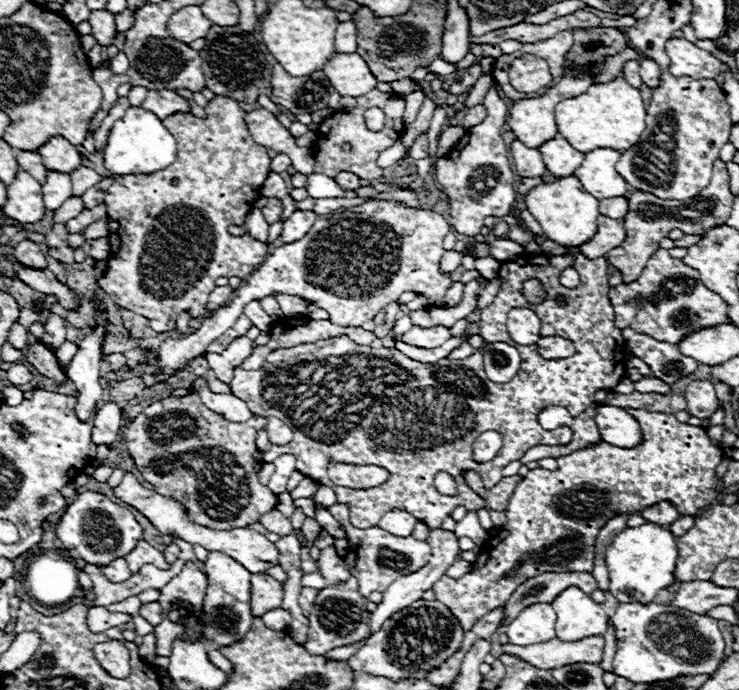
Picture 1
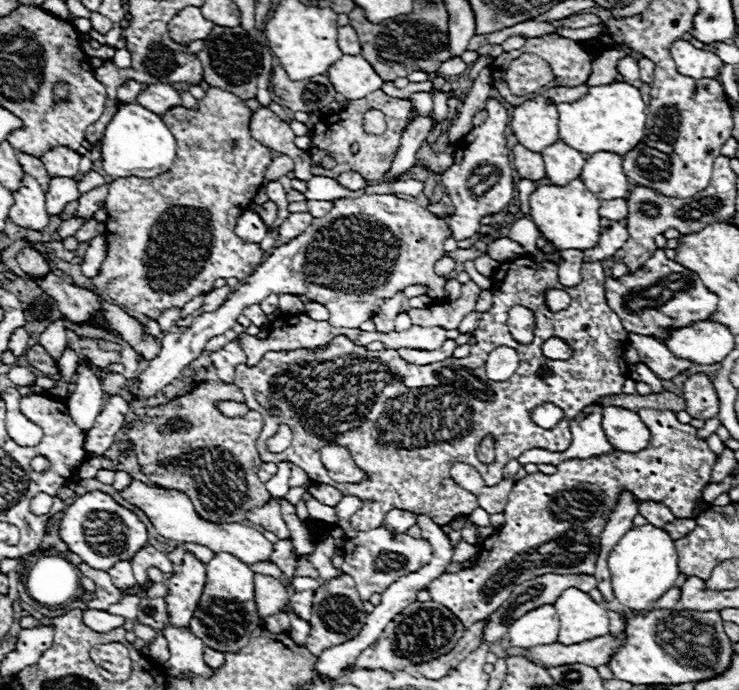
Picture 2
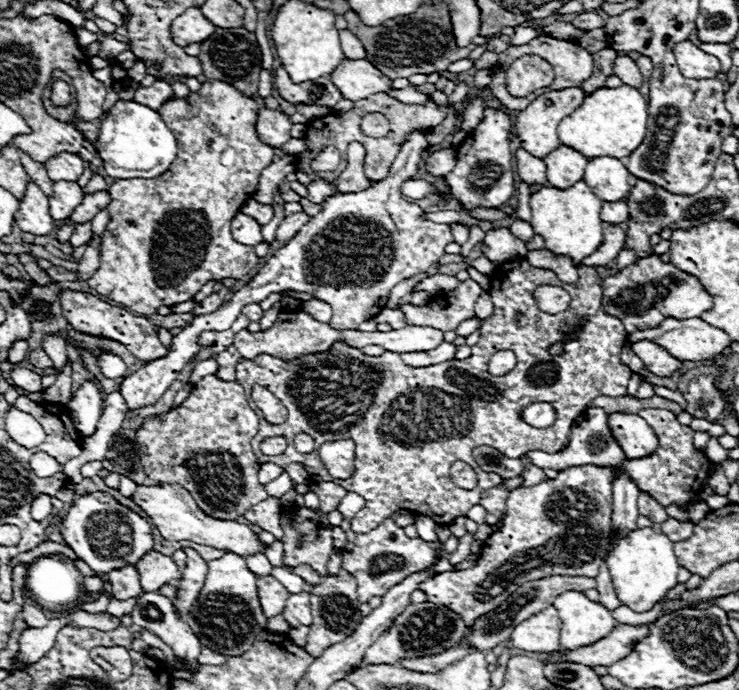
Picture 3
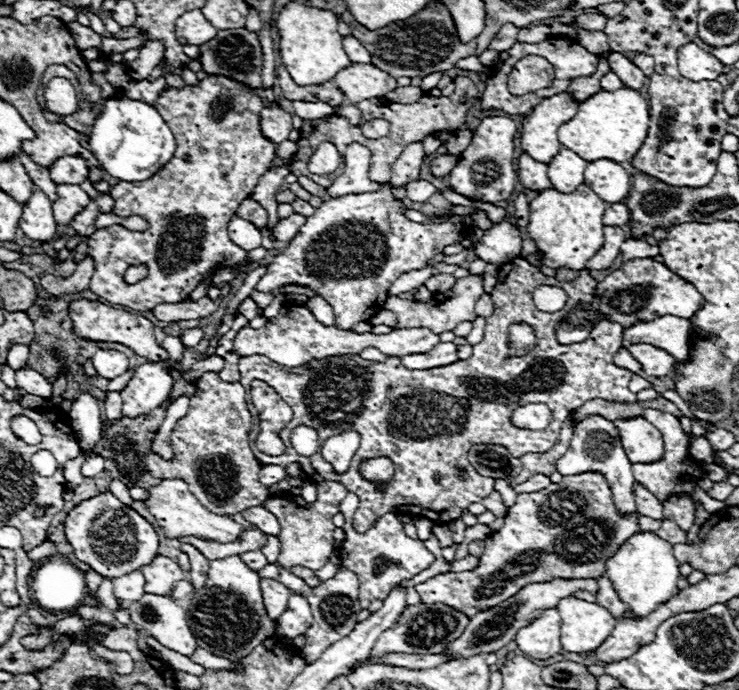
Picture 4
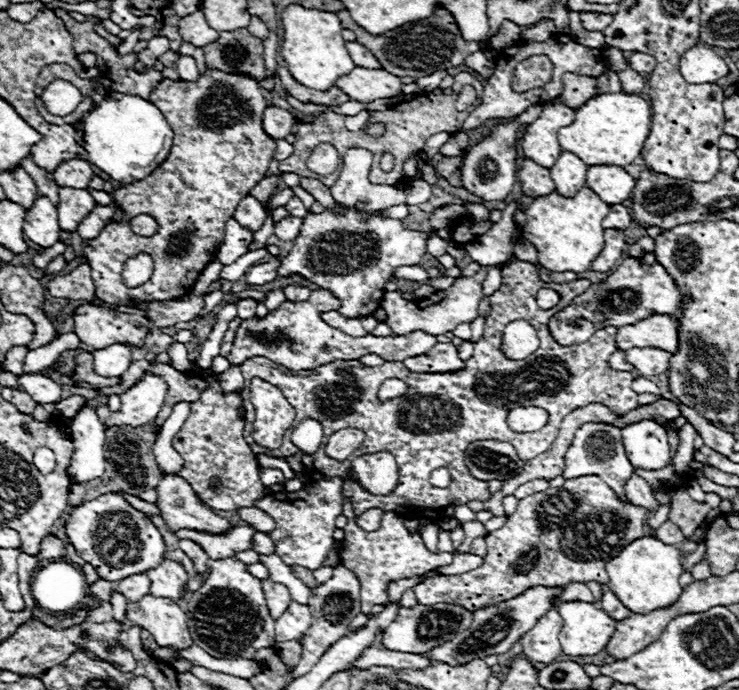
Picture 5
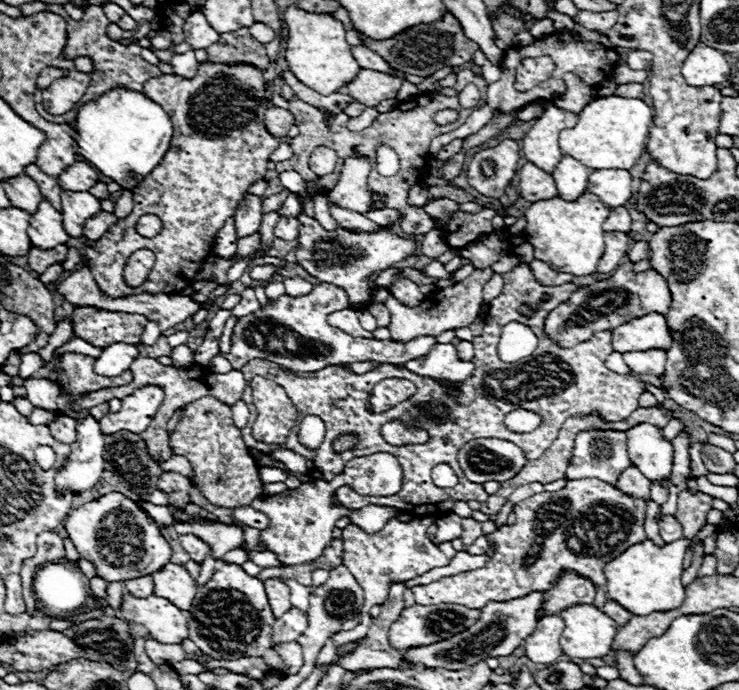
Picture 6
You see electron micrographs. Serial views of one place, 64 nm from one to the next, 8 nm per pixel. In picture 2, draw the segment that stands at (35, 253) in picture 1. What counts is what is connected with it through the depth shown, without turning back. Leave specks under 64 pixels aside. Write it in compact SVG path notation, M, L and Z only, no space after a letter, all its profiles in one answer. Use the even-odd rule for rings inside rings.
M22 248L22 250L18 252L16 260L18 260L20 268L22 268L26 274L36 276L36 278L44 276L44 274L50 270L46 258L44 258L38 250L34 250L34 248Z

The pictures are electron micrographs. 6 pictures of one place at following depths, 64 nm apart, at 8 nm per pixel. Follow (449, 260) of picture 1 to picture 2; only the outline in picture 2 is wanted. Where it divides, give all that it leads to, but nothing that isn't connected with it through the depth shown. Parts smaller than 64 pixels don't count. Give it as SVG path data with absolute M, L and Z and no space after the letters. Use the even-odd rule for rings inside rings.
M444 256L434 266L434 271L440 276L446 277L451 271L454 270L456 261L449 257Z

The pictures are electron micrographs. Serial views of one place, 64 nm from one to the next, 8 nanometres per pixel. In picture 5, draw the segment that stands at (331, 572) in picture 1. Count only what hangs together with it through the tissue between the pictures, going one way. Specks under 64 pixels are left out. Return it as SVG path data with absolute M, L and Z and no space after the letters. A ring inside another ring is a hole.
M332 478L314 482L310 490L272 492L264 500L256 502L256 508L268 512L276 522L276 530L268 536L274 540L276 554L282 558L282 562L288 566L316 570L324 564L335 543L332 535L336 530L334 520L338 514L342 514L342 482L340 478Z

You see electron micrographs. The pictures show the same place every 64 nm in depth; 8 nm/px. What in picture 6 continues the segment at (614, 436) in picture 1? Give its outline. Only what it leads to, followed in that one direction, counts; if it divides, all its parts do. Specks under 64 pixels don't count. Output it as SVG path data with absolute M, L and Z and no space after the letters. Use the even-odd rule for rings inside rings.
M636 424L626 430L628 456L644 476L664 482L672 472L672 442L662 436L662 430L654 424Z

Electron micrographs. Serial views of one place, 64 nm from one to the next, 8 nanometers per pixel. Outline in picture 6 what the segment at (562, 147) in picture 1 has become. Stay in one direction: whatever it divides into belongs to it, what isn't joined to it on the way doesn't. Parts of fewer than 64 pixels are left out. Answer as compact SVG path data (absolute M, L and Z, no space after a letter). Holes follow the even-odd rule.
M562 156L556 170L552 172L552 178L558 188L558 196L564 200L576 200L588 184L588 172L590 168L580 164L572 156Z

